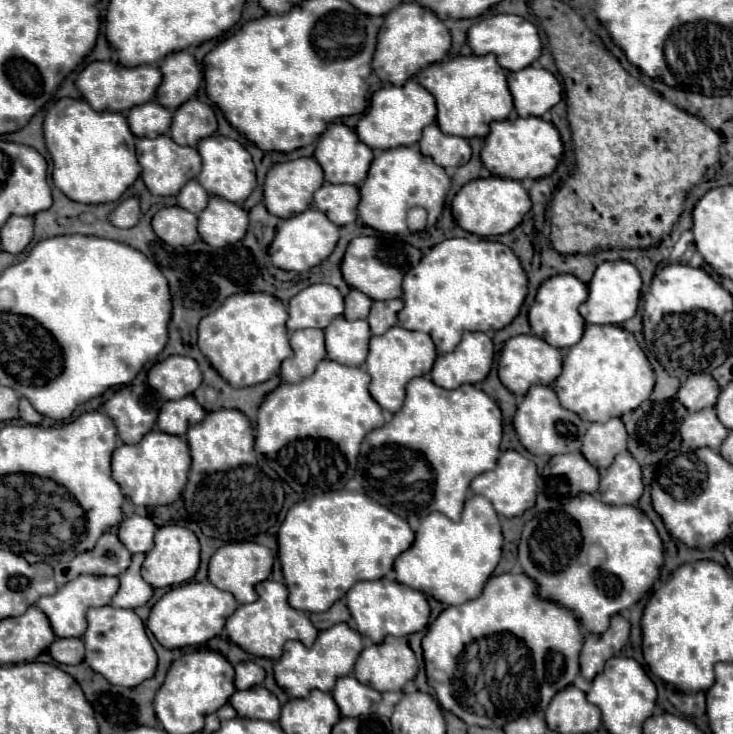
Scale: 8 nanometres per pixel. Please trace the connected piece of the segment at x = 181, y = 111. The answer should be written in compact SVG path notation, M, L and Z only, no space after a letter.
M190 100L174 112L170 136L180 146L196 146L202 138L212 134L216 134L216 114L208 104Z

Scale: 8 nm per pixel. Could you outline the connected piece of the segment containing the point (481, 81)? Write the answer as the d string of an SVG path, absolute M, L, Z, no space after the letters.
M494 54L456 56L446 62L436 62L428 68L422 68L416 78L426 90L430 90L430 94L434 94L438 106L436 124L444 134L484 138L490 122L506 120L514 108L508 84L504 84L504 70L498 66Z

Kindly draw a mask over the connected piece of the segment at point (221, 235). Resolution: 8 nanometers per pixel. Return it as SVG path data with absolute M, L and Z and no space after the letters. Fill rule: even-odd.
M210 196L208 206L198 216L198 234L210 246L234 244L244 238L246 228L246 210L220 196Z

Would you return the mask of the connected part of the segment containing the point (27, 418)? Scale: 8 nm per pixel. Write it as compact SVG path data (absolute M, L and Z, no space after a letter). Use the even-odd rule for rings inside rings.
M20 398L20 406L18 406L18 412L20 412L20 418L28 424L40 424L42 422L42 416L30 406L30 402L26 398Z

